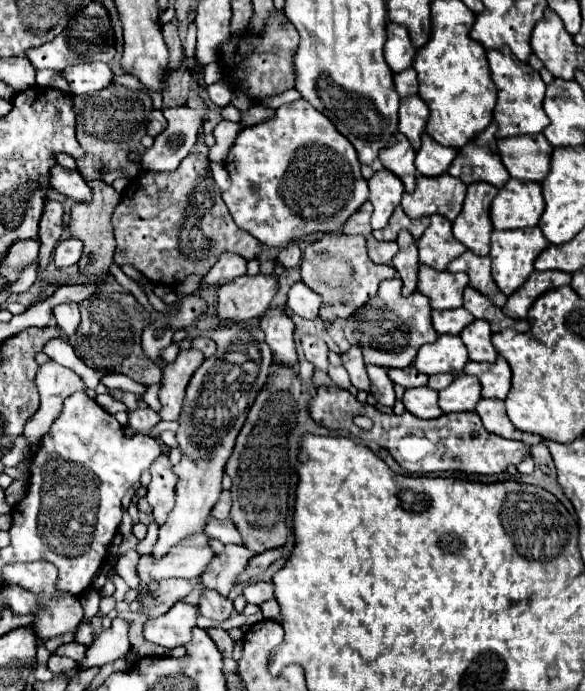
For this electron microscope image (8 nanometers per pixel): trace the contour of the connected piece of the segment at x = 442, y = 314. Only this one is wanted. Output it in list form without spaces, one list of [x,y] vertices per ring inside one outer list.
[[[464,307],[450,309],[450,311],[432,311],[432,325],[440,335],[442,333],[458,335],[472,321],[474,321],[474,315]]]

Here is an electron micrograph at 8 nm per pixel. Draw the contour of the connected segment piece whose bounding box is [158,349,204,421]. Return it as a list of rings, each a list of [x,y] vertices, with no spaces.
[[[186,349],[186,351],[178,351],[178,357],[162,367],[162,379],[158,391],[158,399],[162,403],[162,409],[158,411],[160,419],[164,421],[170,421],[174,417],[178,419],[186,385],[202,363],[204,363],[202,351]]]

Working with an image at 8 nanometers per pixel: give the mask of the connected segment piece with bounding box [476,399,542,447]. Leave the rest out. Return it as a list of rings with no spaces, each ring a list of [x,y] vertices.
[[[480,399],[480,401],[478,401],[478,407],[476,407],[476,413],[480,415],[484,427],[486,427],[490,433],[494,433],[494,435],[500,435],[500,437],[506,437],[506,439],[524,441],[528,447],[530,447],[530,445],[538,445],[538,443],[542,441],[542,437],[532,435],[532,433],[518,431],[518,429],[510,423],[502,399]]]

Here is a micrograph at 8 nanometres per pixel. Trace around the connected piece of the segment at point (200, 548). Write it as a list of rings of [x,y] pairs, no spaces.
[[[192,535],[186,539],[186,543],[180,543],[166,555],[166,559],[160,559],[154,563],[150,557],[142,557],[142,563],[138,563],[138,575],[142,585],[146,585],[150,579],[168,579],[168,577],[182,577],[192,579],[200,577],[208,563],[214,559],[214,551],[208,545],[208,535]]]

